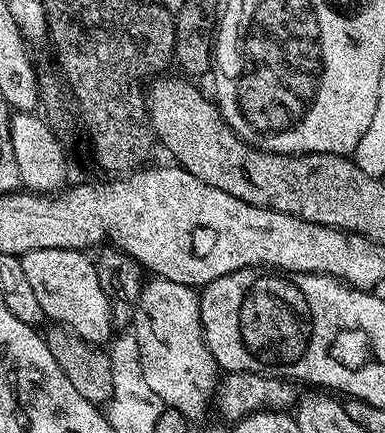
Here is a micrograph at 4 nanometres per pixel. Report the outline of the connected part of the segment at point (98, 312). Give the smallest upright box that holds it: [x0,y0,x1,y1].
[21,249,113,346]

